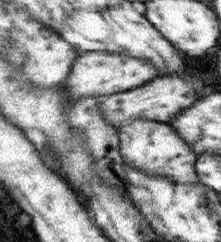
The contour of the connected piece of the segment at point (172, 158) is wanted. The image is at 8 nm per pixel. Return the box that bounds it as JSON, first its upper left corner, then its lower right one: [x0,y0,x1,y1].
[119,119,199,183]

